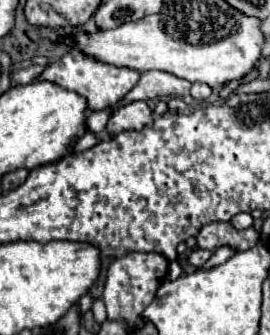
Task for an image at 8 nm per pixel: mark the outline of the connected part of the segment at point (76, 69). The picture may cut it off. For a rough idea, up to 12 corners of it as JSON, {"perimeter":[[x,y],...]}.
{"perimeter":[[78,51],[50,63],[50,81],[86,99],[90,111],[122,101],[138,71]]}

